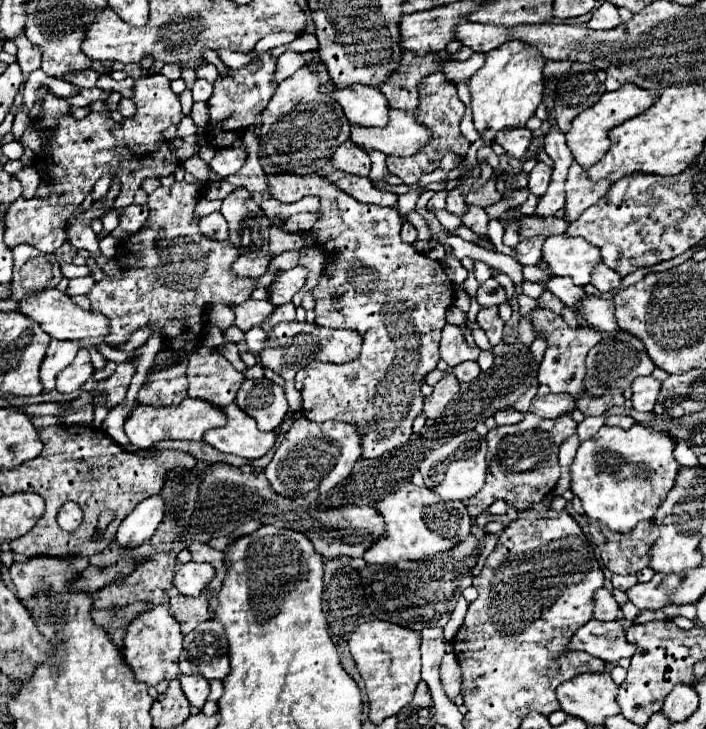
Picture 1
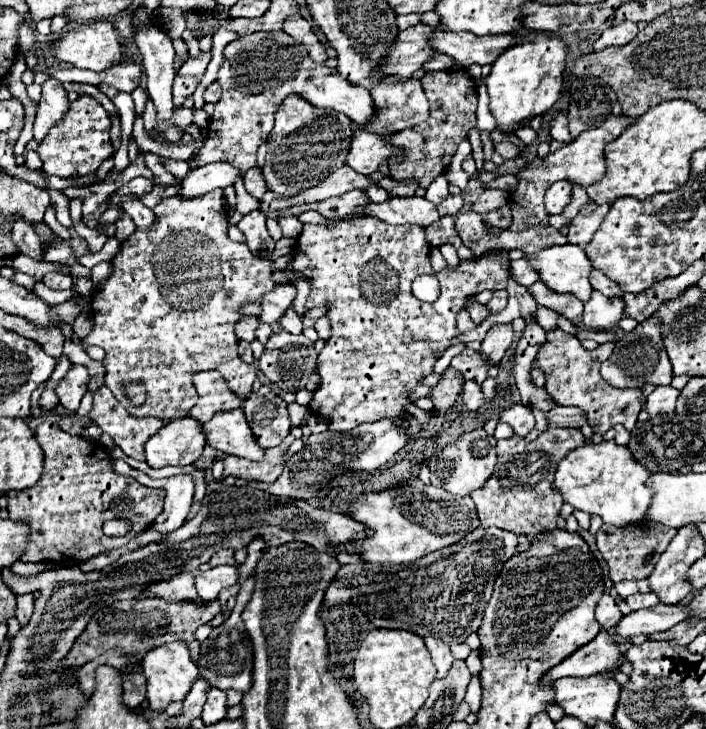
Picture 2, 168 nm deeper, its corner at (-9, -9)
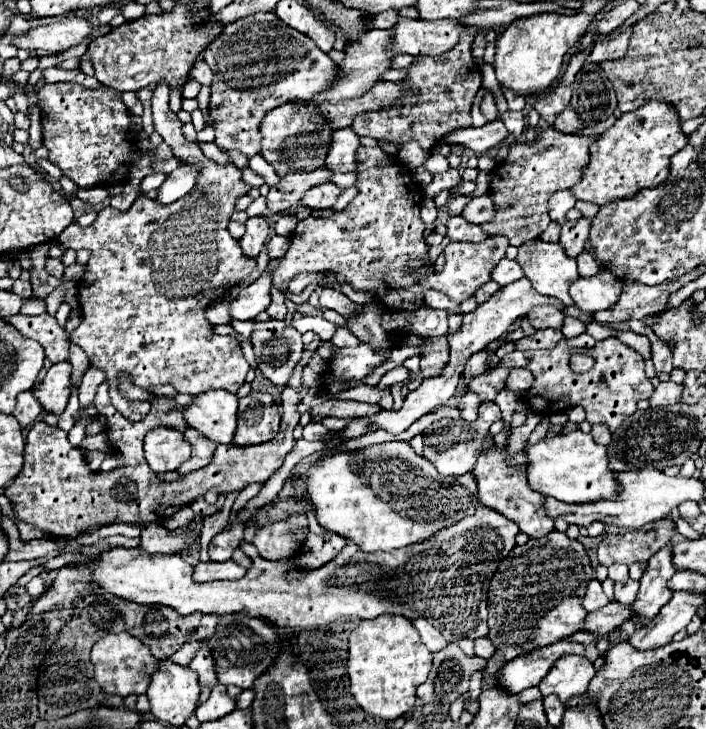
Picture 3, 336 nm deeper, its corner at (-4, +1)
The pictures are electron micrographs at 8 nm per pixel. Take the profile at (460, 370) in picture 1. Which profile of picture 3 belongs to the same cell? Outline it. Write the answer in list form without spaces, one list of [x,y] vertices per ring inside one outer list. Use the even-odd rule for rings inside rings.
[[[467,390],[463,396],[461,396],[461,400],[459,400],[459,406],[457,406],[459,410],[461,410],[461,416],[465,418],[465,420],[469,420],[469,422],[473,422],[475,418],[477,418],[477,408],[479,408],[479,398],[471,392],[471,390]]]

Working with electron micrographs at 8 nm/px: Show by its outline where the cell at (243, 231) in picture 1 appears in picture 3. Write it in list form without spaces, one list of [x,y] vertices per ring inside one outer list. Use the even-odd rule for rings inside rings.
[[[253,216],[253,218],[247,218],[245,222],[245,234],[243,238],[239,240],[241,242],[241,248],[247,256],[255,258],[259,252],[261,252],[261,246],[267,242],[267,236],[269,236],[269,224],[263,216]]]

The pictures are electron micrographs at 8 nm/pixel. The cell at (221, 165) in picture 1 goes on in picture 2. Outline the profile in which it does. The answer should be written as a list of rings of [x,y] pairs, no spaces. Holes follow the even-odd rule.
[[[212,162],[208,166],[194,168],[180,182],[180,198],[190,200],[190,198],[198,198],[202,194],[208,194],[210,190],[226,188],[238,176],[240,176],[240,172],[228,162]]]

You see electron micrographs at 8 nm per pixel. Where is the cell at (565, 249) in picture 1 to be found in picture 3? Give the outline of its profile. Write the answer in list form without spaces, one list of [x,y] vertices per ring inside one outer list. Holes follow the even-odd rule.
[[[539,238],[539,240],[529,240],[527,244],[521,244],[521,246],[519,246],[517,262],[521,264],[525,276],[531,280],[533,288],[535,288],[539,294],[555,296],[555,298],[559,298],[565,306],[571,306],[569,286],[579,278],[577,260],[571,258],[571,256],[567,256],[565,248],[563,248],[559,242],[543,242],[541,238]]]

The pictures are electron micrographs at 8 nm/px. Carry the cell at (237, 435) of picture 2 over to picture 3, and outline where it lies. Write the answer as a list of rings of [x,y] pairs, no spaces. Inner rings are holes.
[[[207,390],[185,408],[185,420],[209,440],[231,444],[237,428],[237,400],[227,390]]]

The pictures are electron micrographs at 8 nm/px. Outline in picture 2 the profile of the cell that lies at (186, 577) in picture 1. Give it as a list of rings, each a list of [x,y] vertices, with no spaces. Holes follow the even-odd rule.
[[[218,566],[210,568],[208,572],[200,572],[196,576],[196,592],[204,602],[212,602],[218,598],[218,592],[222,588],[234,586],[240,578],[240,572],[236,566]]]

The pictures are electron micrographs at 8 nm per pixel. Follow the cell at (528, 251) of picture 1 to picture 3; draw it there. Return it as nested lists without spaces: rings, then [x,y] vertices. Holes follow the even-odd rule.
[[[503,258],[503,260],[495,266],[491,278],[493,278],[499,286],[507,286],[507,284],[523,278],[523,270],[519,268],[519,262],[517,262],[517,260]]]

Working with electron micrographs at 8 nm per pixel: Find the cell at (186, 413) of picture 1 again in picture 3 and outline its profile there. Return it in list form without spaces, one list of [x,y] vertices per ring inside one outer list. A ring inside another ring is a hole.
[[[153,428],[145,436],[145,460],[153,472],[177,470],[191,454],[191,444],[177,428]]]

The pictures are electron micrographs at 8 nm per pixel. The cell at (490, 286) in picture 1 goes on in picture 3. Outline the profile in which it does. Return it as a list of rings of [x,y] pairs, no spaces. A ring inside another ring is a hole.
[[[493,280],[491,282],[487,282],[487,284],[483,284],[483,288],[479,288],[477,292],[475,292],[475,298],[477,298],[477,302],[481,304],[481,302],[485,302],[485,300],[489,300],[497,290],[499,290],[501,286],[499,284],[495,284]]]

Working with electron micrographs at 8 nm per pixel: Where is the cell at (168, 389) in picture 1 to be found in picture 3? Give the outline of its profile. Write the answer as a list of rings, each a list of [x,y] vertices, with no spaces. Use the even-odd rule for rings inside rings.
[[[163,80],[153,90],[151,106],[155,130],[171,146],[173,156],[182,163],[197,164],[201,168],[201,178],[197,180],[195,188],[173,204],[155,204],[155,200],[139,196],[125,212],[107,206],[97,214],[97,220],[91,226],[81,228],[77,222],[73,222],[59,234],[59,242],[65,242],[65,248],[77,250],[77,247],[85,247],[91,248],[93,252],[87,264],[87,272],[77,284],[81,324],[71,332],[69,338],[87,352],[91,366],[105,372],[107,384],[111,386],[111,404],[129,420],[141,420],[150,411],[151,403],[129,402],[117,392],[115,378],[121,370],[127,372],[145,392],[151,392],[149,388],[153,386],[171,384],[181,394],[199,394],[215,388],[223,388],[235,394],[245,384],[245,376],[251,368],[241,352],[239,342],[233,336],[219,336],[213,332],[213,326],[205,318],[207,308],[215,300],[223,298],[235,284],[243,282],[257,268],[257,260],[245,256],[239,240],[235,240],[227,230],[235,200],[241,194],[247,194],[249,186],[241,180],[239,168],[233,164],[217,164],[205,158],[197,142],[187,142],[183,138],[183,124],[177,114],[169,110],[169,88],[163,84]]]

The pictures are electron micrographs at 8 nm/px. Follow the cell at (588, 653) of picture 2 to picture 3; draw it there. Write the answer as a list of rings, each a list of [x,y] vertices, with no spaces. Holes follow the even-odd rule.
[[[563,640],[559,644],[551,644],[549,648],[537,648],[535,652],[527,652],[523,656],[517,656],[511,660],[501,672],[499,672],[499,684],[507,692],[519,694],[525,688],[539,686],[543,676],[551,670],[551,666],[569,654],[585,656],[585,646],[573,640]]]

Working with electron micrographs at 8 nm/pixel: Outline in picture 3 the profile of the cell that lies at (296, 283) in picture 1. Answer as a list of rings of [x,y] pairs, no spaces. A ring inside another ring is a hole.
[[[261,274],[261,278],[257,278],[253,284],[245,286],[239,296],[235,300],[231,300],[231,308],[229,314],[235,320],[255,320],[257,314],[261,314],[267,304],[271,302],[271,278],[265,274]]]

